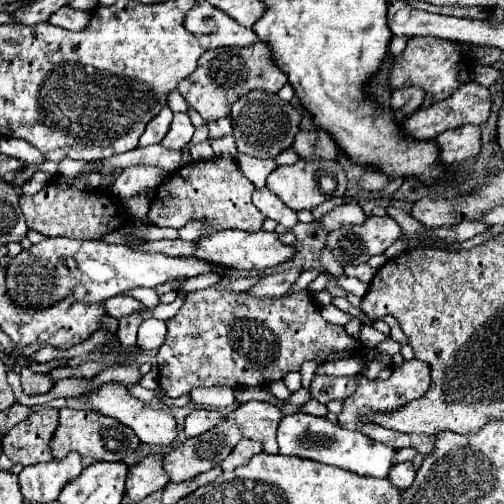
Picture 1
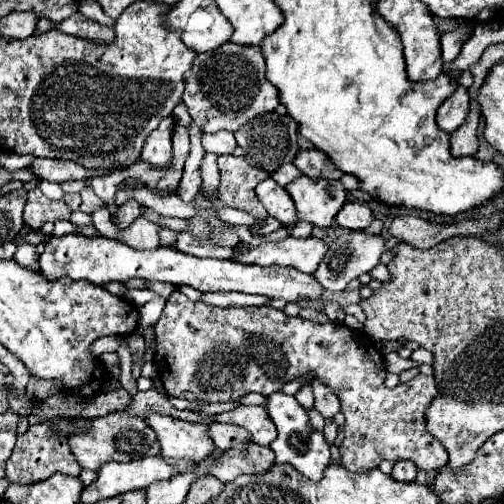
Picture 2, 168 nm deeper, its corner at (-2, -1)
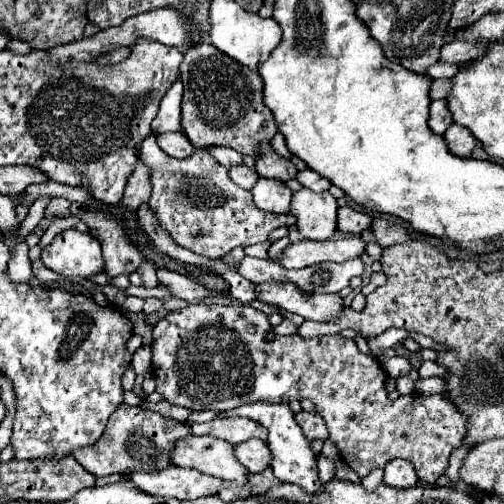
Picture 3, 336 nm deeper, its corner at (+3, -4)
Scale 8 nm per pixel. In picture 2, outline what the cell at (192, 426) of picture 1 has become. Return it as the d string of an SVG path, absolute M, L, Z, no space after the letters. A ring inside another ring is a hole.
M208 423L208 435L214 441L218 449L232 449L232 447L244 447L250 439L248 433L242 431L242 427L230 425L230 423Z

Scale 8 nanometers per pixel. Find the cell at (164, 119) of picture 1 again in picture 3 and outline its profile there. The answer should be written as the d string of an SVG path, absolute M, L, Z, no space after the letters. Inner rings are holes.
M149 134L141 142L141 158L153 170L153 194L149 198L149 208L155 212L163 230L171 234L175 244L211 258L219 260L237 246L251 246L265 242L275 228L295 226L293 214L271 214L263 212L253 204L249 190L231 182L227 168L221 166L207 150L201 154L191 154L189 158L177 160L167 156Z

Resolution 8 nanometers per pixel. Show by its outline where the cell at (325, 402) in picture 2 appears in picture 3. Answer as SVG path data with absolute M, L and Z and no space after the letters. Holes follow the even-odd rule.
M299 412L295 418L297 418L297 424L301 426L305 438L309 438L309 442L329 438L327 426L325 426L325 422L321 420L321 416L317 412Z

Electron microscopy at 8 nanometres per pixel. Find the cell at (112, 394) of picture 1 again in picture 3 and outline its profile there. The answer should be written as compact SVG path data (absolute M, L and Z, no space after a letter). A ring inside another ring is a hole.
M191 436L179 440L173 448L173 464L237 484L243 484L249 474L245 466L237 462L233 446L213 436Z

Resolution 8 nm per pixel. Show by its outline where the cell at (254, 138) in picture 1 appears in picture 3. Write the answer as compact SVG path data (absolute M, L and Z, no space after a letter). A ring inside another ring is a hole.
M265 142L261 146L261 156L257 158L255 168L257 168L259 176L275 178L275 180L281 180L281 182L287 182L287 180L297 176L297 168L291 164L291 160L277 156L269 142Z

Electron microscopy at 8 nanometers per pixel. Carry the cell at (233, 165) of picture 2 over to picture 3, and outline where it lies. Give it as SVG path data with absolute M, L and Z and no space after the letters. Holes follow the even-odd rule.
M241 164L241 166L235 166L235 168L231 168L229 170L229 176L231 176L231 180L235 182L235 184L239 184L241 188L253 188L253 184L257 182L257 174L251 170L251 168L247 168L245 164Z

